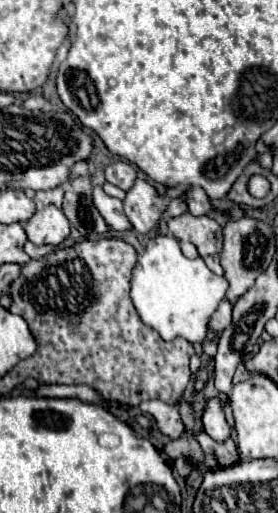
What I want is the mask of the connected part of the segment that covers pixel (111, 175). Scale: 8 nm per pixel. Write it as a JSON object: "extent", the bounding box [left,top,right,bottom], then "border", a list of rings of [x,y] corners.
{"extent":[105,161,137,191],"border":[[[115,161],[115,163],[109,163],[105,167],[105,179],[109,183],[117,185],[119,189],[127,191],[133,185],[133,181],[137,179],[137,171],[133,175],[133,165],[131,163],[127,163],[127,161]]]}

